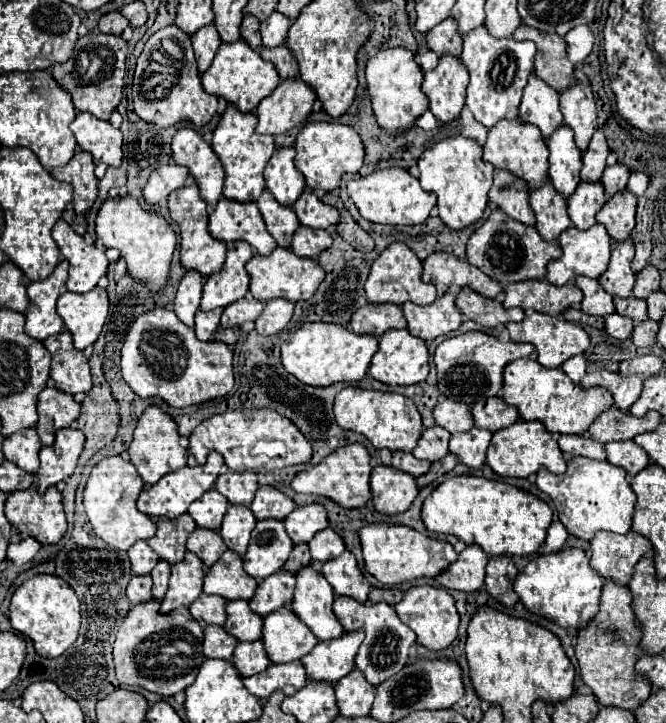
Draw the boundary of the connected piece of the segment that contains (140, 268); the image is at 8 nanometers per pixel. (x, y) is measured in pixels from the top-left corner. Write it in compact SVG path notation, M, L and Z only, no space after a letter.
M130 195L124 199L106 199L96 217L96 237L106 249L120 251L132 279L140 281L150 293L162 293L170 275L172 253L176 249L176 233L164 217L144 211Z

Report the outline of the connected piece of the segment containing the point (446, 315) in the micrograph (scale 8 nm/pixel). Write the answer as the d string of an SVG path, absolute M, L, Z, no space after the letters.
M442 295L434 303L424 307L414 303L404 303L402 311L408 321L408 331L424 341L448 335L456 331L462 323L462 313L458 313L452 295Z

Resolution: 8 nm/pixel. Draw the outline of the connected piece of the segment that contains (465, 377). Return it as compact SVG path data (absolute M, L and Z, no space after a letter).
M470 331L458 337L450 337L442 341L436 347L434 353L434 365L436 365L436 377L438 377L438 389L442 395L454 401L462 401L466 405L478 403L478 399L486 397L498 397L502 387L502 371L508 363L530 357L534 353L534 347L520 345L514 341L502 341L494 335Z

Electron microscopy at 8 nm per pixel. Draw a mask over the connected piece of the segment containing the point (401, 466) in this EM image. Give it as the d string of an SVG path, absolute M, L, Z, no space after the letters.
M396 451L396 453L392 455L392 467L396 467L398 471L404 471L404 473L408 473L408 475L420 477L420 475L428 473L430 463L428 463L428 461L418 461L418 459L414 459L412 453Z

